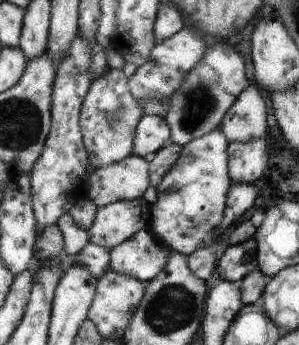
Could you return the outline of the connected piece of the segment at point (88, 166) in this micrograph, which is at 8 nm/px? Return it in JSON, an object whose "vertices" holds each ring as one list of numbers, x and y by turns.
{"vertices":[[78,34,78,38,72,44,72,50,57,68,53,126,46,148,31,172,34,206,40,220,39,234,44,234,48,226,58,223,64,214,71,213,78,199,88,196,91,192,92,176,97,168,91,162,91,153,85,143,81,116,94,82,92,62,94,62,92,42,88,42,86,38,82,38,82,34]]}

